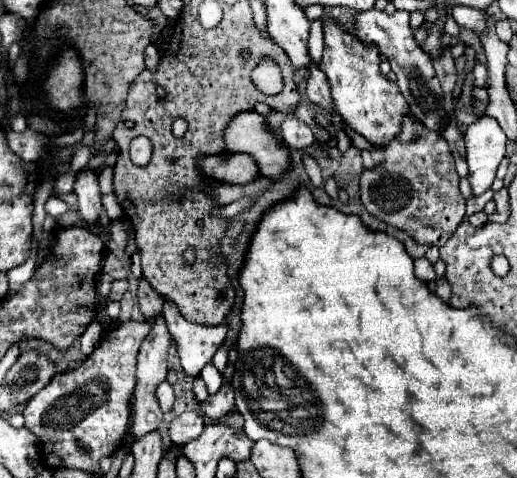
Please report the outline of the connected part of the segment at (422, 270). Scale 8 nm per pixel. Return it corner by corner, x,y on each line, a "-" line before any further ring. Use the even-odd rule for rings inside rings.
425,257
415,259
415,277
421,279
421,281
425,281
425,283
437,279
437,275
435,275
435,271
433,271
433,265
431,265

